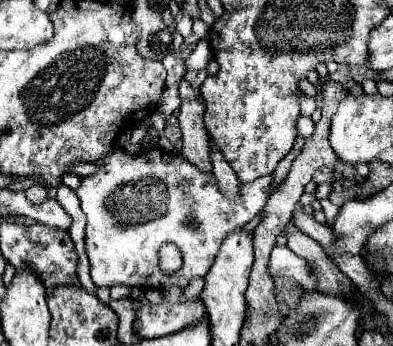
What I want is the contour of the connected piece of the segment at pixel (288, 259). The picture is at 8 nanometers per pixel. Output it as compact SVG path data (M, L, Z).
M274 247L272 249L268 268L272 277L294 279L296 285L300 285L302 289L314 291L314 287L316 287L316 279L310 271L310 265L296 253L292 253L288 247Z

